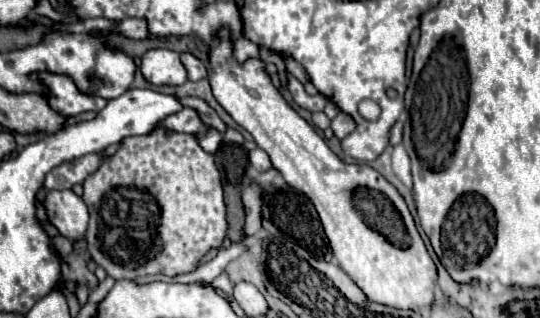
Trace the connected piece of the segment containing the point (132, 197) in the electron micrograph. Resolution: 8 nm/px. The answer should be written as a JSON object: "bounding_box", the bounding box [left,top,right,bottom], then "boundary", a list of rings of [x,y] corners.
{"bounding_box":[83,125,227,281],"boundary":[[[157,125],[147,135],[121,139],[117,153],[107,157],[99,169],[83,181],[83,201],[91,215],[85,241],[93,261],[115,281],[145,275],[175,277],[193,271],[203,255],[211,247],[221,245],[227,237],[225,203],[219,179],[221,173],[215,167],[213,155],[203,151],[197,133],[177,133]]]}

